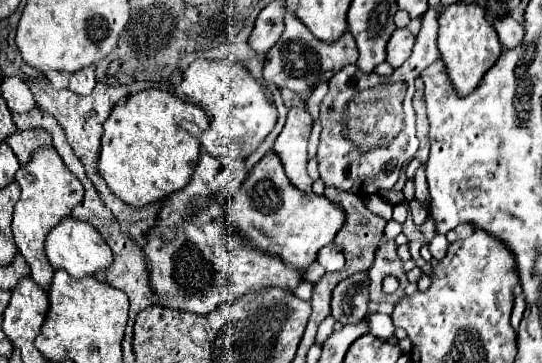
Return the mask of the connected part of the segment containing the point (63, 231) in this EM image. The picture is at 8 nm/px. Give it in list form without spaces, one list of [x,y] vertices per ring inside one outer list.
[[[74,217],[62,219],[62,223],[58,223],[50,231],[50,235],[46,237],[46,255],[54,269],[64,269],[74,279],[82,279],[82,277],[106,271],[110,267],[110,263],[114,261],[110,247],[104,243],[104,239],[98,235],[98,231],[94,231],[94,227],[90,223],[78,221]]]

